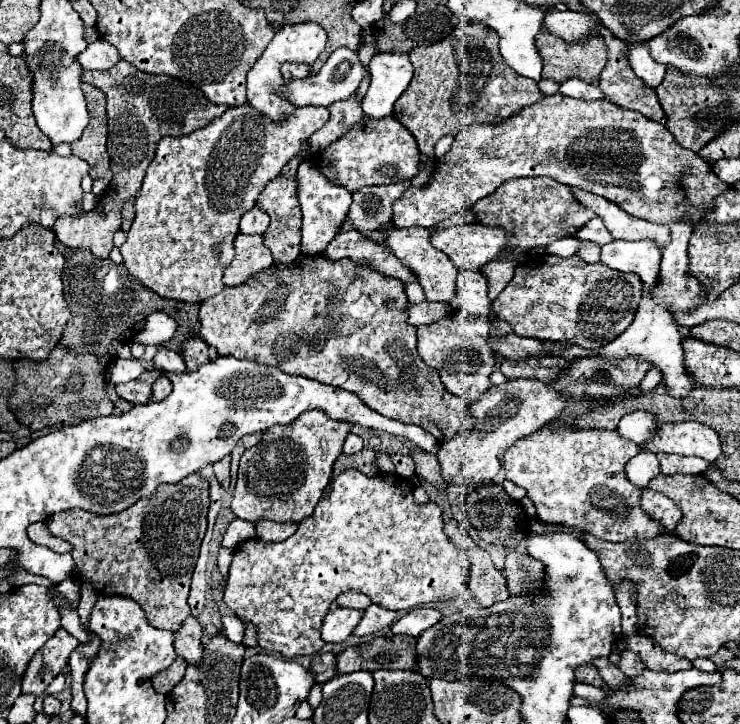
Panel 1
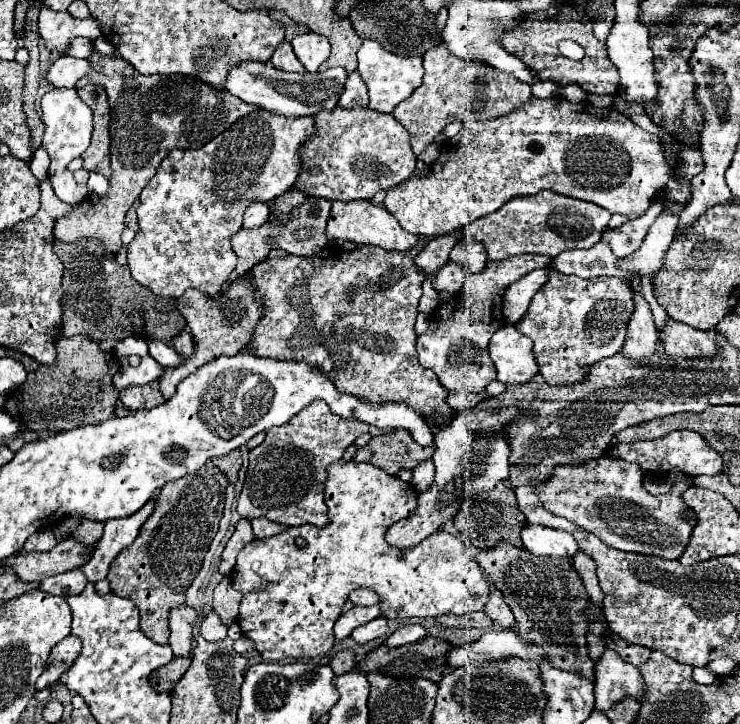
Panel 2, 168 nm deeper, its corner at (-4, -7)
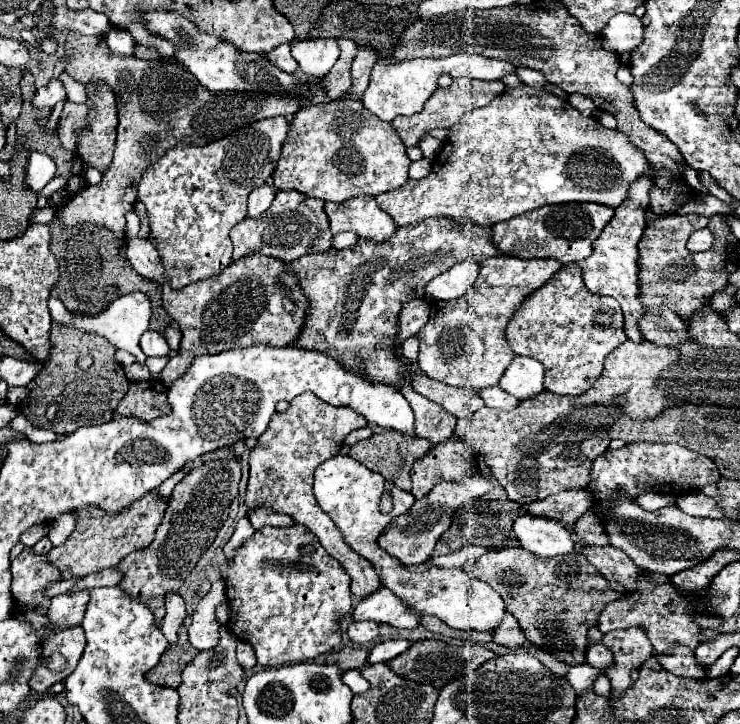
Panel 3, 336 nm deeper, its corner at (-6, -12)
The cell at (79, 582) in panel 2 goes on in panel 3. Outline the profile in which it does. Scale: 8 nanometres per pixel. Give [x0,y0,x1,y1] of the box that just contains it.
[72,568,122,592]

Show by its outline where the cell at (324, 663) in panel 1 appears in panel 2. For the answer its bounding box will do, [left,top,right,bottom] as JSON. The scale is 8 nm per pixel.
[330,651,356,677]

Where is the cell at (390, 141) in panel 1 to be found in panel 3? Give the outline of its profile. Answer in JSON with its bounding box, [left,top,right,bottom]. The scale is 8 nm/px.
[274,98,410,202]

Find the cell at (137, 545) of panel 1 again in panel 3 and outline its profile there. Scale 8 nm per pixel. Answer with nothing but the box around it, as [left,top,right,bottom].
[118,460,240,622]

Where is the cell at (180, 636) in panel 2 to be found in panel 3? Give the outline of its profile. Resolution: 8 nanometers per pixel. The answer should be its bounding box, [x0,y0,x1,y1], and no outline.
[160,592,188,644]

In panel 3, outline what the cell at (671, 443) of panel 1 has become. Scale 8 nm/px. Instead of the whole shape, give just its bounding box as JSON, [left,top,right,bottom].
[588,442,720,500]

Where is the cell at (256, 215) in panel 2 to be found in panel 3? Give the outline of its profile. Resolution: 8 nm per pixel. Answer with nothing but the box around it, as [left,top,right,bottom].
[248,184,276,218]

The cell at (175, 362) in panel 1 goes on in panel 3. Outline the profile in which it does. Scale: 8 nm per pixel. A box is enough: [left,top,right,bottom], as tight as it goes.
[140,330,170,356]

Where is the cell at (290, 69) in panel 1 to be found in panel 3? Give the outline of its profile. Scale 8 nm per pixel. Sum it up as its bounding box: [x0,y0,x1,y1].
[266,44,298,74]

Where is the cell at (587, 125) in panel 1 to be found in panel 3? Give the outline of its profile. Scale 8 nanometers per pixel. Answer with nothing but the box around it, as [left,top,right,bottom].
[376,84,650,226]

